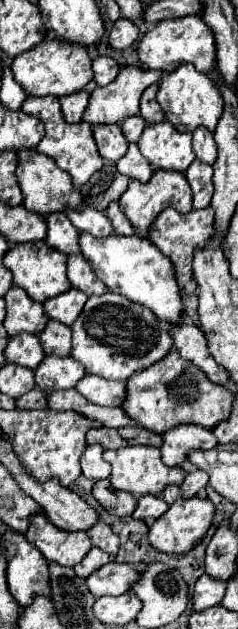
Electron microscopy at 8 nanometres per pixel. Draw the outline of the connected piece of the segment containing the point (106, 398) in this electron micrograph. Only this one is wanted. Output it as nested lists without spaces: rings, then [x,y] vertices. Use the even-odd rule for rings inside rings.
[[[85,375],[77,387],[83,397],[87,397],[95,405],[103,407],[121,407],[121,401],[125,399],[125,383],[123,381],[105,381],[103,377]]]

